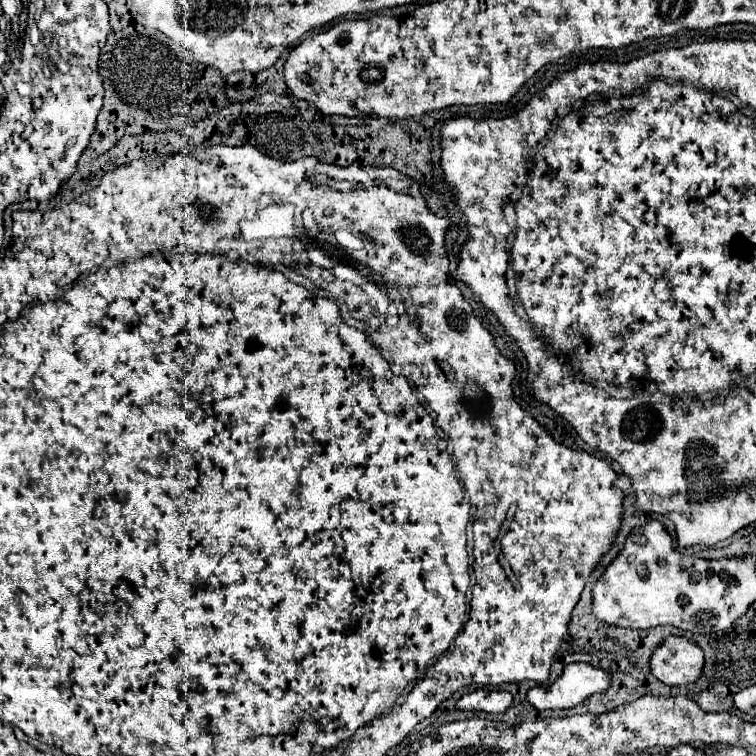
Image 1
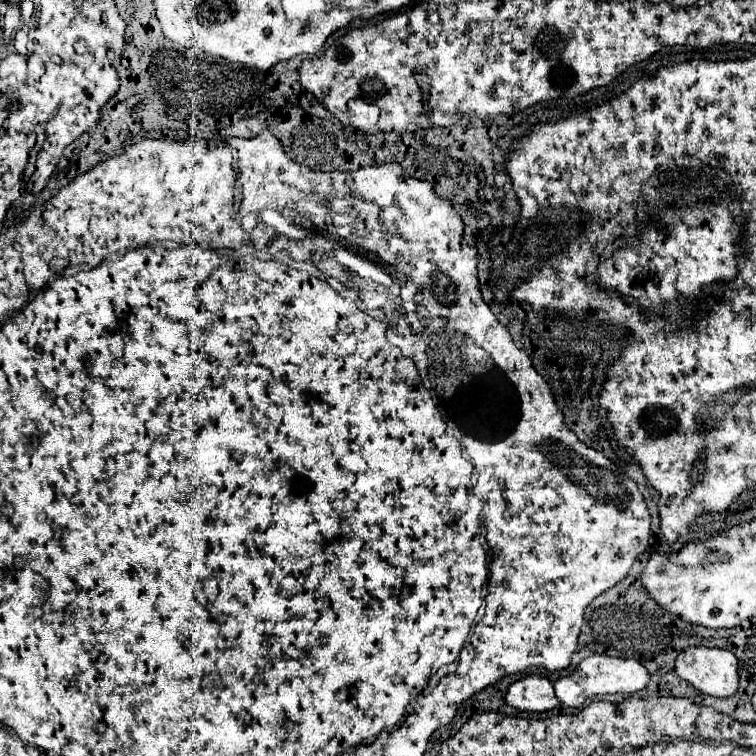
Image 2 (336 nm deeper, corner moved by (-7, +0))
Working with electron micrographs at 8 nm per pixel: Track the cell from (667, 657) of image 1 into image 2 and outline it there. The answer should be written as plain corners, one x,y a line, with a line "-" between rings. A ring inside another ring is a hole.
688,647
678,655
674,671
712,697
732,697
738,691
738,659
730,649

